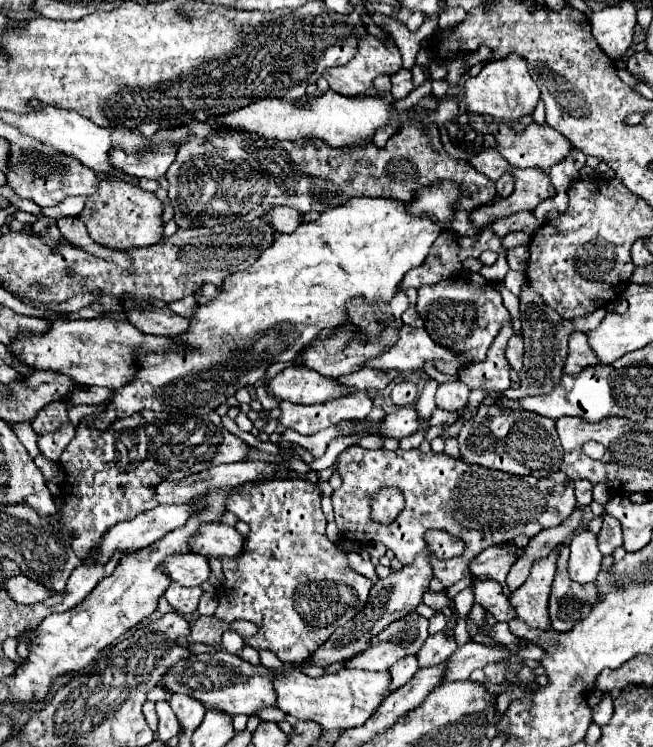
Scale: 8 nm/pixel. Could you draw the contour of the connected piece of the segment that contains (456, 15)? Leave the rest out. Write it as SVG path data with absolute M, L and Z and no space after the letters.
M449 8L445 10L438 19L438 26L441 29L448 29L457 26L464 18L467 13L462 8Z

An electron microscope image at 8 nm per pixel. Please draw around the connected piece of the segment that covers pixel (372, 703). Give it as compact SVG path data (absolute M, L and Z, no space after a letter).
M342 668L336 674L310 678L298 670L284 670L272 678L272 686L276 692L274 708L282 710L286 716L318 722L324 730L348 730L362 726L362 722L366 722L366 718L370 718L370 714L388 696L390 674Z

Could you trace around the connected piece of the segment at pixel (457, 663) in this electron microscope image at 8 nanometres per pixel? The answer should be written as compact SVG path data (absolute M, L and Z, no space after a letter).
M468 642L460 648L456 648L456 652L448 658L446 662L446 674L444 674L444 682L460 682L460 680L468 680L470 672L476 668L484 668L490 662L498 662L502 658L508 658L510 654L504 650L496 650L490 646L482 646L476 642Z

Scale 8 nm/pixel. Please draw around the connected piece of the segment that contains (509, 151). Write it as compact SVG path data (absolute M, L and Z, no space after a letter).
M468 116L468 126L474 128L478 134L492 134L498 142L496 150L502 154L504 160L508 160L516 168L534 168L534 166L538 166L538 168L548 170L550 166L554 166L556 162L566 158L566 154L570 154L570 150L572 150L572 144L562 134L558 134L554 128L550 128L548 124L546 126L530 124L522 134L518 134L508 124L484 120L482 116Z

